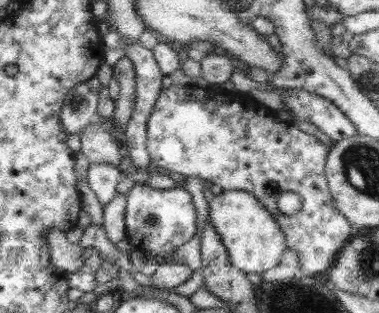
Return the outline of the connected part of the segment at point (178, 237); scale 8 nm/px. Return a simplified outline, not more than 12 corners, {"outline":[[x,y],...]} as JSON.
{"outline":[[136,183],[126,197],[127,240],[158,261],[196,233],[182,187]]}

